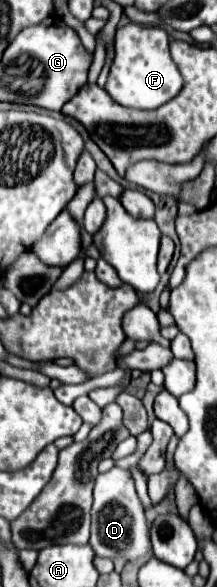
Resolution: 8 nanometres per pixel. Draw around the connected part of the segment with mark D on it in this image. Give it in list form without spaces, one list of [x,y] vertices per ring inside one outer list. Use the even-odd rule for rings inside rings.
[[[114,466],[112,470],[96,478],[94,506],[92,506],[92,536],[88,544],[92,546],[92,550],[96,550],[96,556],[100,558],[114,560],[120,556],[126,562],[138,560],[152,550],[144,508],[140,506],[140,498],[136,494],[136,488],[128,470]]]

